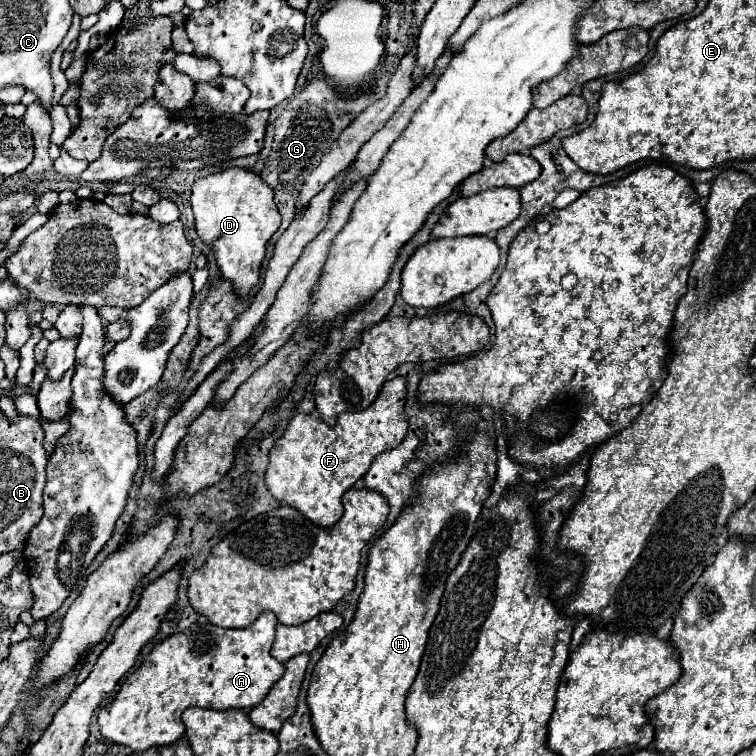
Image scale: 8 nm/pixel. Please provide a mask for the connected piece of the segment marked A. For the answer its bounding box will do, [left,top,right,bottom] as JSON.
[98,610,284,752]

